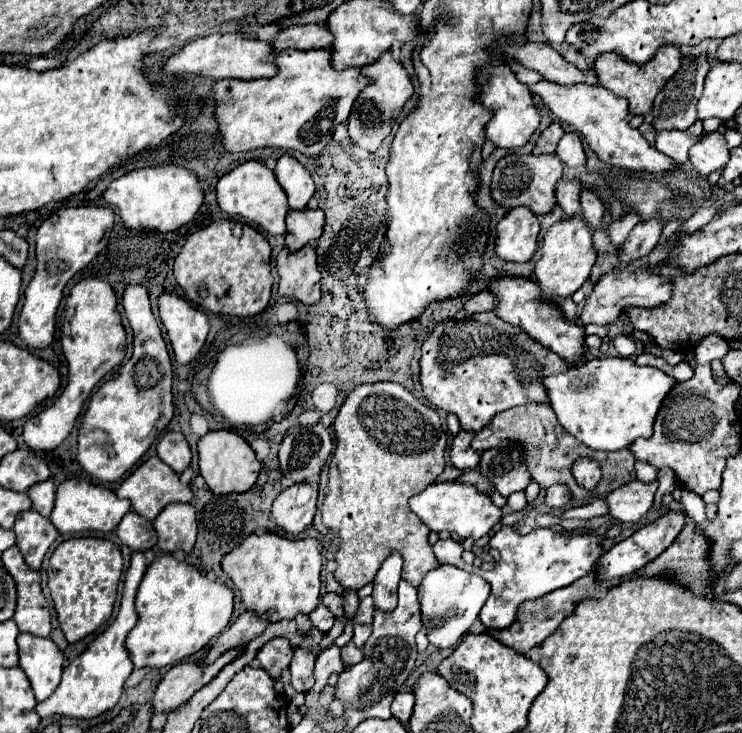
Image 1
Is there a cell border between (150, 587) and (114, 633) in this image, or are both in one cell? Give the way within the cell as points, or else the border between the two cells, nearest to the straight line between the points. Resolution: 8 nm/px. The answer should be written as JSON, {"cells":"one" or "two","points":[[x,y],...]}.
{"cells":"two","points":[[134,668],[125,642],[127,634],[139,621],[135,600],[139,584],[145,575],[148,565]]}

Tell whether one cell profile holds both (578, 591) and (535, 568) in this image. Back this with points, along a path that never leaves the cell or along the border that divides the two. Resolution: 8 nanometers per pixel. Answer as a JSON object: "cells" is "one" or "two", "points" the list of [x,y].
{"cells":"two","points":[[515,619],[519,606],[525,600],[539,599],[541,596],[549,594],[549,592],[570,586],[573,582],[589,574],[591,570],[596,569]]}

